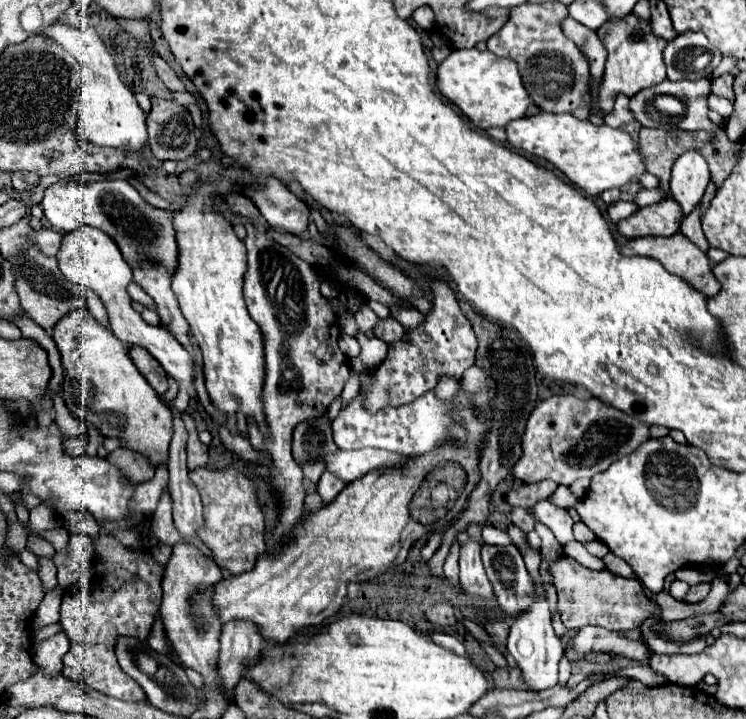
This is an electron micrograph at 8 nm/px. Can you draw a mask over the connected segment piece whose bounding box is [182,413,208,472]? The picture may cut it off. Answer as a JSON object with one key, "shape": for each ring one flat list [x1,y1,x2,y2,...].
{"shape":[[183,413,182,419,188,432,186,445,186,450,188,450,188,470,192,472,196,468,204,468,206,466,206,462,208,462,208,446,204,446,198,440,198,430,194,426,194,420,191,415]]}

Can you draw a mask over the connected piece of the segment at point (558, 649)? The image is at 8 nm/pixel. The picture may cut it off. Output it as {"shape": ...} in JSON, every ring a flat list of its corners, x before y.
{"shape":[[534,584,534,586,536,586,538,596,536,596,532,608,528,612,520,614,510,626,508,652,520,666,522,678,524,678,528,690,542,692,542,690,558,684,558,662,562,658,562,642,554,634,554,628,550,622,550,612,548,612,548,602,544,598,544,590,540,588,540,584]]}

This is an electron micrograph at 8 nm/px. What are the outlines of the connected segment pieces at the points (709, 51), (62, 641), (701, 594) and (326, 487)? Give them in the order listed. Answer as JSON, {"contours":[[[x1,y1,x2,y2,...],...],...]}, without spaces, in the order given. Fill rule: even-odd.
{"contours":[[[684,32,666,42,664,64,668,80,708,78,722,56,700,32]],[[60,632,54,638,48,638,48,640,40,642,34,648,32,658,42,668,44,674,46,672,48,672,48,676,58,674,58,672,62,672,62,658,68,652,68,648,70,648,70,640,64,632]],[[700,582,700,584,696,584,696,586,690,586,690,590,688,590,686,596,682,598,682,602,688,602,688,604,700,602,700,600,706,598,708,592,710,592,710,584,708,584,708,582]],[[324,472,320,482,318,482,318,494,322,498,322,504,330,504,340,494,340,490,344,486,346,484,342,480,336,480,336,476,332,476,330,472]]]}

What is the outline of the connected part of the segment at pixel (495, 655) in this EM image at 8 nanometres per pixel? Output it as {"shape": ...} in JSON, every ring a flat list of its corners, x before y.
{"shape":[[480,642,480,646,486,650,486,654,496,666,506,667,508,665,506,658,502,656,502,654,500,654,500,652,498,652,494,647,490,646,490,644]]}

